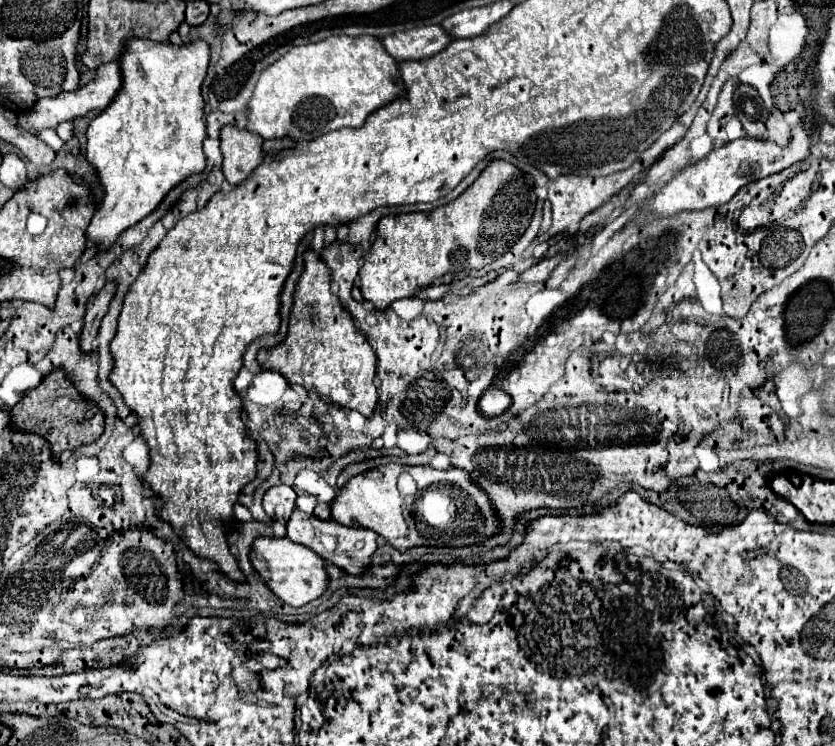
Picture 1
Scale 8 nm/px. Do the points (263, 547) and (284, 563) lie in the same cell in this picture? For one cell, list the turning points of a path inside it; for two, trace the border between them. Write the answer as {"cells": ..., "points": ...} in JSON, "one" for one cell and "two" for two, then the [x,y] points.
{"cells":"one","points":[[274,556]]}

